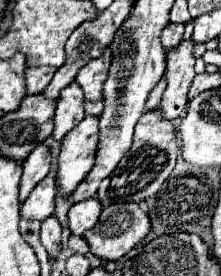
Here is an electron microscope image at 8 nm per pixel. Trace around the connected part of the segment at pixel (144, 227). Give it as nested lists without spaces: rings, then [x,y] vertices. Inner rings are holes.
[[[137,202],[103,208],[99,222],[85,232],[91,252],[103,260],[119,260],[151,232],[151,220]]]

